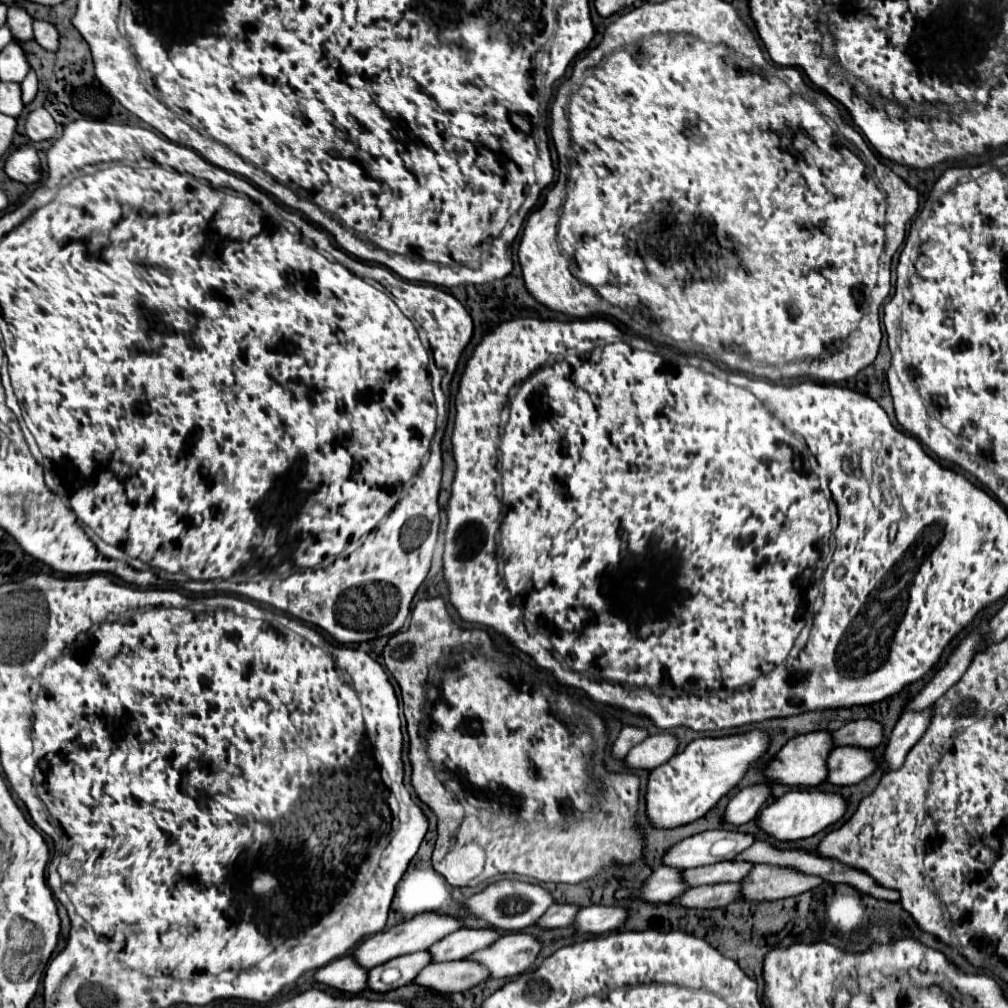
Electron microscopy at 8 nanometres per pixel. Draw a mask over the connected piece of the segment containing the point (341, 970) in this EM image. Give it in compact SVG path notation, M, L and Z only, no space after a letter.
M343 956L343 958L337 958L337 960L329 962L327 966L319 968L313 974L313 980L317 984L335 988L343 994L359 994L365 986L367 970L359 968L351 958Z

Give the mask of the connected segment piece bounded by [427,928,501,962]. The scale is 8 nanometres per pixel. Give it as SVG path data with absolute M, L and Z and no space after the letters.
M481 928L481 930L459 930L451 936L445 936L445 940L437 940L427 948L431 954L431 962L447 962L447 960L461 960L467 954L485 948L487 944L495 942L501 934L493 928Z

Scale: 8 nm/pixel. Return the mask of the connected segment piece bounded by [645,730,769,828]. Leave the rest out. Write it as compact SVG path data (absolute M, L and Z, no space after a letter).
M753 730L721 738L697 738L669 762L649 772L645 792L645 814L655 828L677 828L701 818L745 776L751 762L757 762L769 744L765 732Z

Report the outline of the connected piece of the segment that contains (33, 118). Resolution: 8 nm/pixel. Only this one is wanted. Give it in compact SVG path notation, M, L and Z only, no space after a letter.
M37 108L37 110L29 112L25 128L27 128L27 136L33 142L39 142L39 140L49 140L55 136L57 122L53 120L53 116L45 108Z

